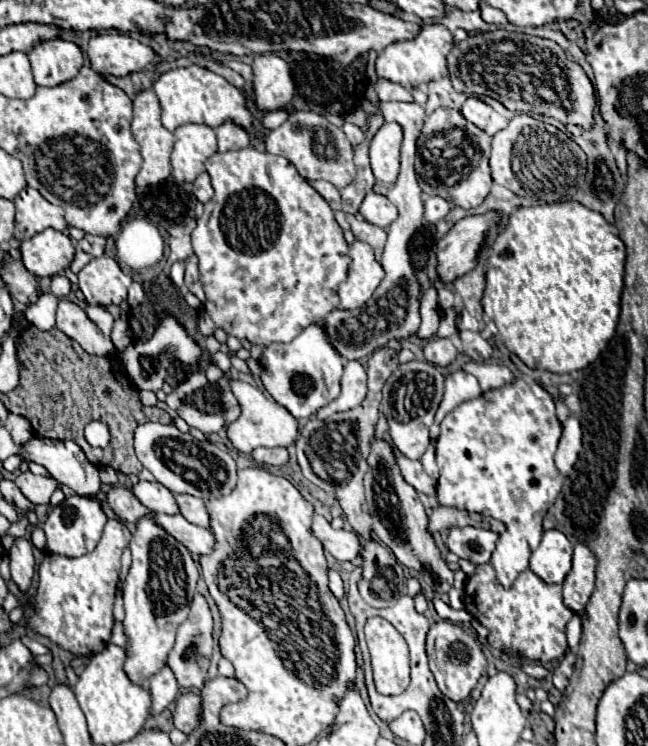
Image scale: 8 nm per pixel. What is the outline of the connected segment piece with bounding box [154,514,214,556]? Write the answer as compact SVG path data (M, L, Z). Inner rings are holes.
M154 514L154 516L160 516L160 526L166 532L170 532L178 542L182 542L194 556L210 554L210 550L214 550L214 534L210 534L210 530L202 526L188 522L186 518L182 518L182 514L176 516Z

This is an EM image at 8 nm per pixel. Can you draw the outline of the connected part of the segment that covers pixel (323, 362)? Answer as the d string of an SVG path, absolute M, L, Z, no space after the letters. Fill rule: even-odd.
M322 324L308 326L292 344L272 344L264 350L260 361L262 384L266 392L288 408L294 418L308 418L340 394L342 356L332 348Z

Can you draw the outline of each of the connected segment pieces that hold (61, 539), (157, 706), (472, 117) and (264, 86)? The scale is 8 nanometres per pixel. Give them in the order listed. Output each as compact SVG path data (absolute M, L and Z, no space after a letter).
M70 494L48 514L44 522L44 532L48 538L46 550L50 554L62 554L62 556L84 556L96 548L106 520L108 518L104 514L100 498Z
M166 664L154 678L150 678L150 694L152 694L152 710L162 712L178 692L178 682L174 678L174 672Z
M470 96L464 104L462 104L462 114L468 122L476 124L478 128L484 128L488 124L488 110L490 106L486 102L482 102L476 96Z
M260 54L254 58L252 68L256 106L260 110L284 108L294 94L292 72L286 60L282 60L278 54Z

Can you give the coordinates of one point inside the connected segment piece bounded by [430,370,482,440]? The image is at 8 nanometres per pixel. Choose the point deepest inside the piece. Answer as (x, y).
(460, 386)

